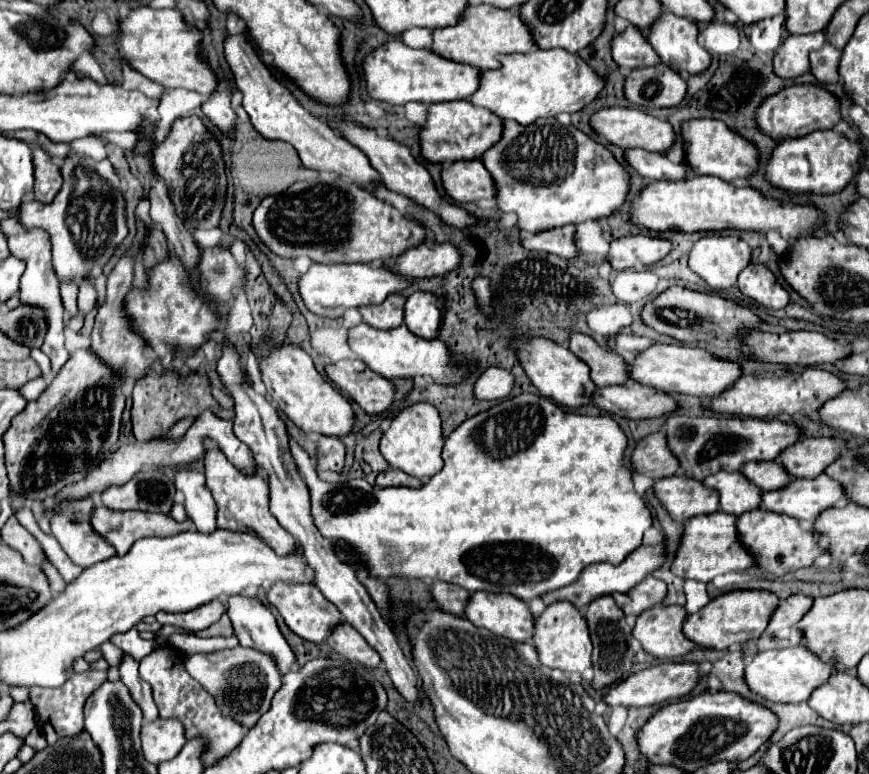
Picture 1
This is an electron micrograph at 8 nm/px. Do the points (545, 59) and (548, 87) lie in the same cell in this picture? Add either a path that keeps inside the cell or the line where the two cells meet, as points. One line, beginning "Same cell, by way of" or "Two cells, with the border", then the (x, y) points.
Same cell, by way of (552, 70)

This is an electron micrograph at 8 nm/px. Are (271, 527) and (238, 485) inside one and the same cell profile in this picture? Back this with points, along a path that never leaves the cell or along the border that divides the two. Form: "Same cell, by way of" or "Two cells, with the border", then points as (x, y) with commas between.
Same cell, by way of (251, 512)

